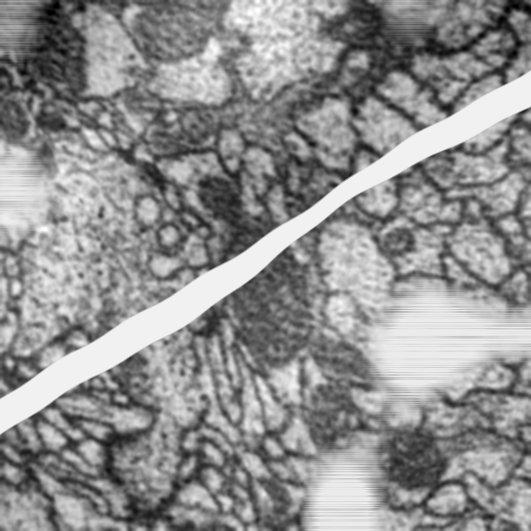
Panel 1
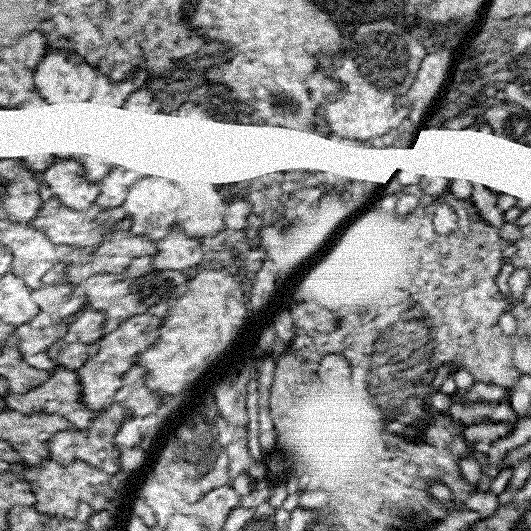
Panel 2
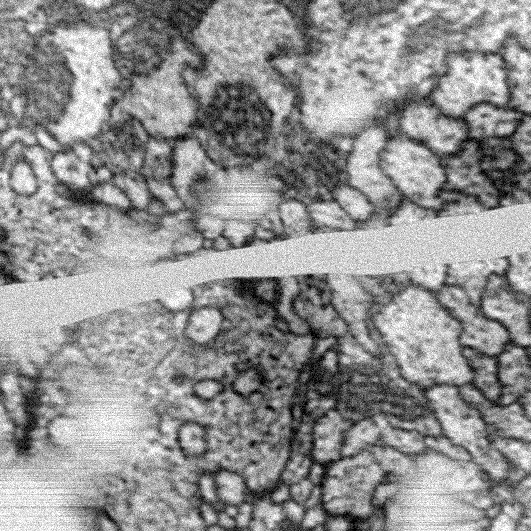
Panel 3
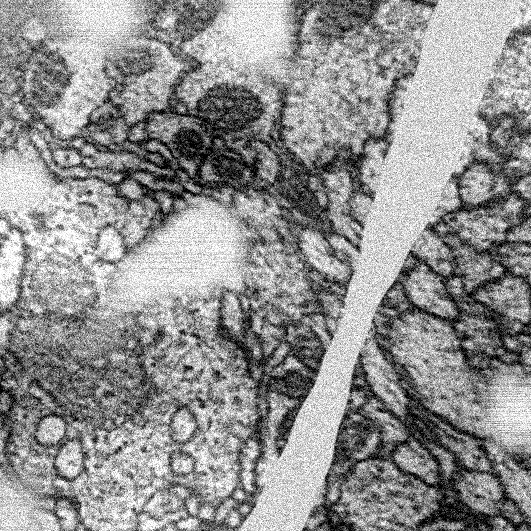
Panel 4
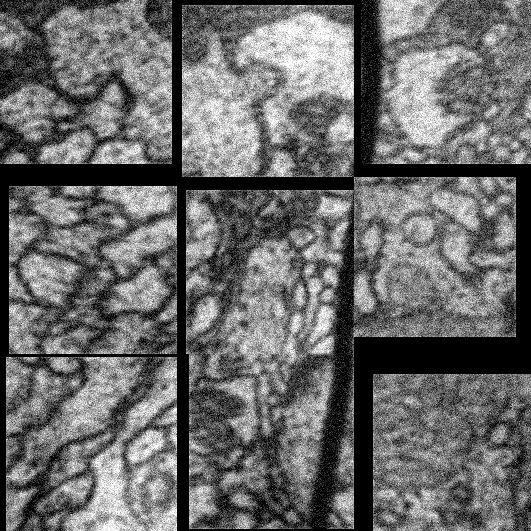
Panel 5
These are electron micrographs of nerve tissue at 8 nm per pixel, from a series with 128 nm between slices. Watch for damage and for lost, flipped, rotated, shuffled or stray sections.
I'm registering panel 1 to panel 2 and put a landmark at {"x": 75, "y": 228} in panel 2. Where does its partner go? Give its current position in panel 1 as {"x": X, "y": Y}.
{"x": 473, "y": 172}

